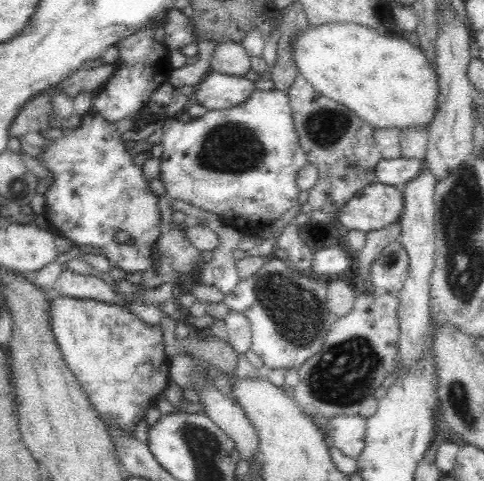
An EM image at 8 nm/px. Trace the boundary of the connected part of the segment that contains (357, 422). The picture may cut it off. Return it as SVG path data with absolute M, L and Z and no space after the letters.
M359 414L355 416L337 416L337 418L329 420L329 426L324 428L324 431L344 456L358 461L366 444L365 419Z

